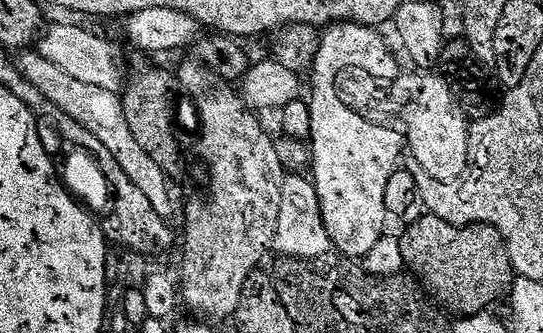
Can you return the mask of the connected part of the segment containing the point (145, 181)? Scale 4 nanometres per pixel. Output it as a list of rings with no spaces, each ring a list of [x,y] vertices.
[[[26,54],[20,71],[30,83],[35,84],[48,100],[51,100],[62,113],[83,124],[102,145],[112,154],[114,161],[121,166],[128,179],[144,194],[148,202],[159,214],[166,214],[170,208],[170,188],[166,185],[168,173],[144,153],[142,147],[132,138],[127,120],[127,109],[119,97],[108,90],[100,90],[100,86],[88,86],[86,82],[76,82],[76,78],[68,78],[64,70],[52,66],[40,55]]]

